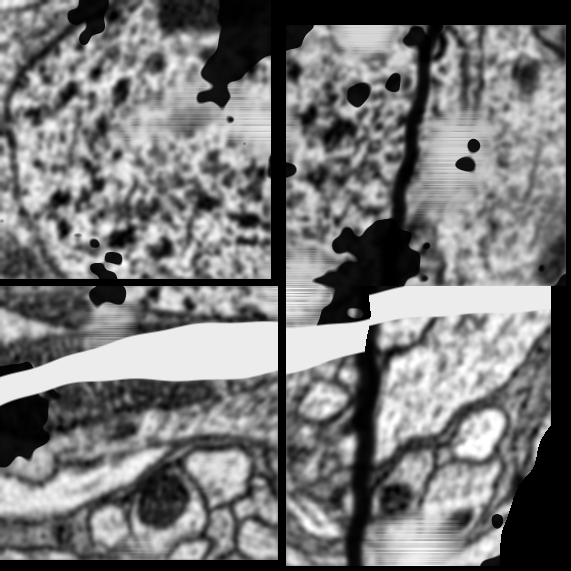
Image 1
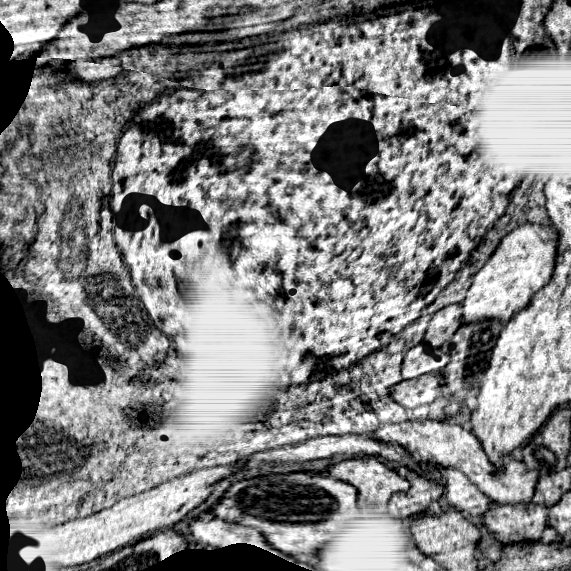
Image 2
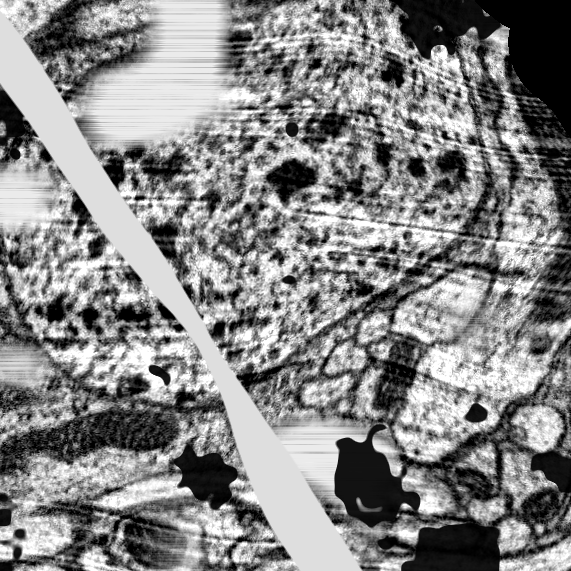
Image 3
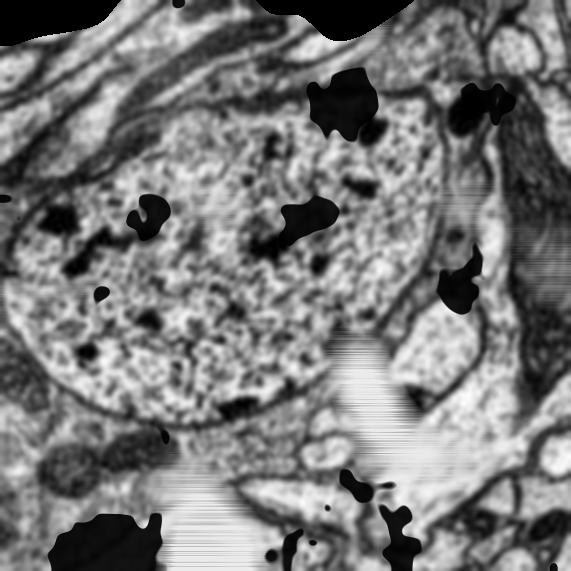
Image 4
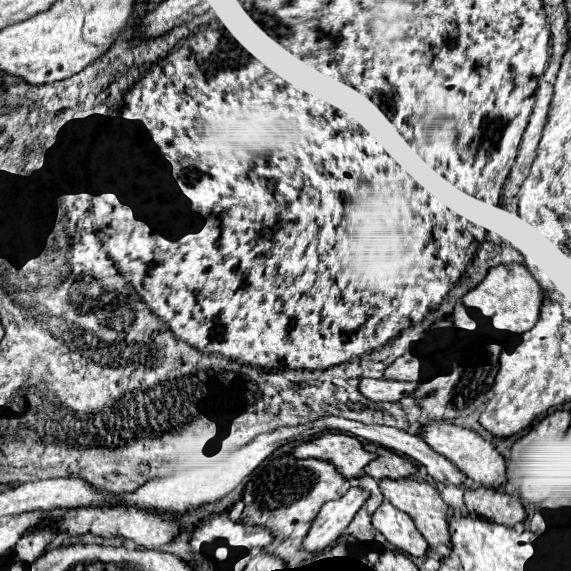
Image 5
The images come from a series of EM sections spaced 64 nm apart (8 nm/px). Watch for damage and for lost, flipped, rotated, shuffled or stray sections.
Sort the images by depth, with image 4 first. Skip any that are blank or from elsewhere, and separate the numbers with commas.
4, 2, 3, 5, 1

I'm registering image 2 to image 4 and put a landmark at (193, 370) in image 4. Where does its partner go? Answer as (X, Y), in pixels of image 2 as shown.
(294, 324)

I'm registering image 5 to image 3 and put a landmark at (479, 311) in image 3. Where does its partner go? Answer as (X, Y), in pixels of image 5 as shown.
(542, 293)

